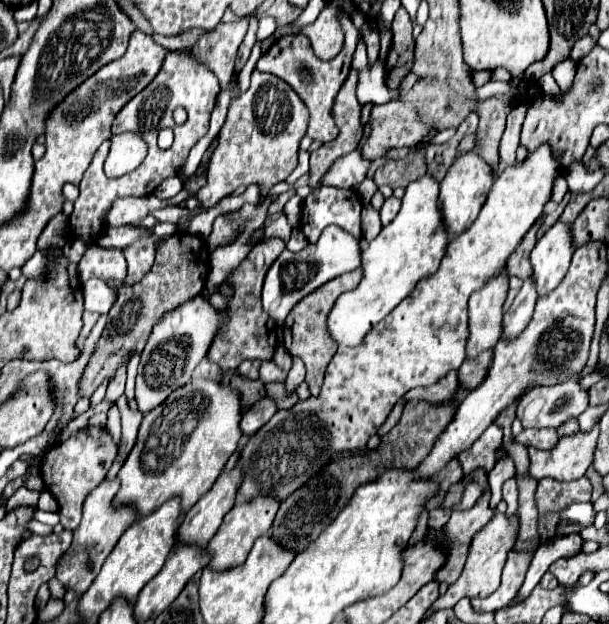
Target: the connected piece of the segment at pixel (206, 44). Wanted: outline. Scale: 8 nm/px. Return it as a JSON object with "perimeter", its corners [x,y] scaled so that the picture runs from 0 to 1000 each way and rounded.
{"perimeter":[[[391,27],[388,34],[368,37],[361,34],[351,46],[335,50],[335,56],[309,79],[315,85],[319,98],[328,98],[338,104],[361,130],[361,146],[371,143],[378,133],[378,123],[384,117],[384,95],[388,82],[407,50],[411,27]]]}

